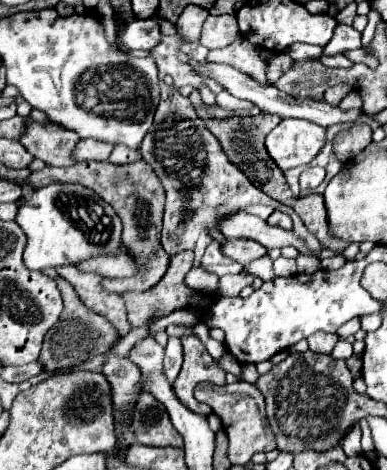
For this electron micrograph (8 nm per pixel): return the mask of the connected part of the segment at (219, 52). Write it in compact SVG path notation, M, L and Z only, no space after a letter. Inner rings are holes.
M231 42L225 48L211 50L207 56L207 62L221 62L235 66L237 70L251 74L261 84L268 85L267 63L260 57L261 49L251 42Z

